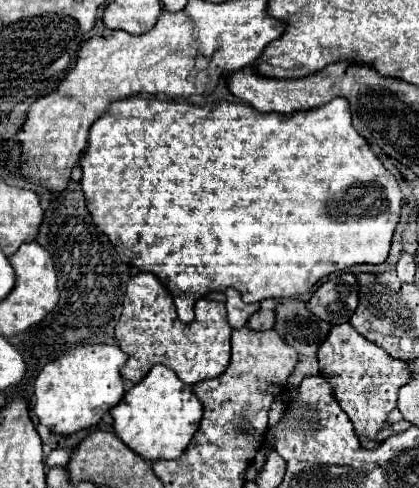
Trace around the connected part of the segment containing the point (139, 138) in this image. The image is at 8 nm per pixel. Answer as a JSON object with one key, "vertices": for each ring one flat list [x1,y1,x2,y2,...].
{"vertices":[[131,96,113,102,107,112,91,126,87,150,81,156,81,186,93,222,111,240,119,256,129,266,147,270,167,286,177,306,179,320,189,324,193,320,193,304,207,292,225,292,227,288,239,290,243,302,261,302,265,298,291,298,309,292,319,280,341,272,355,264,383,264,387,260,393,232,399,224,401,188,391,172,385,170,381,160,371,152,367,140,351,126,349,102,335,98,313,110,299,110,291,114,257,112,253,106,235,102,215,102,211,106,195,106,183,100,161,100,155,96]]}

